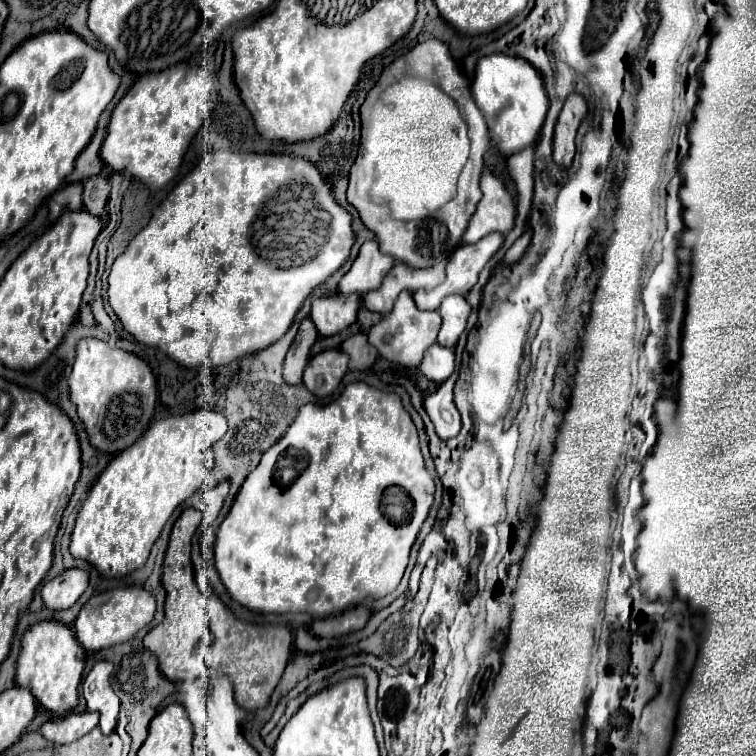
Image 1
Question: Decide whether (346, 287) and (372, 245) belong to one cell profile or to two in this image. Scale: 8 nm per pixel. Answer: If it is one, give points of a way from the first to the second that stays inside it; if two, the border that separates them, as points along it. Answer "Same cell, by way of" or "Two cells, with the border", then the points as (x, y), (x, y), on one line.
Same cell, by way of (364, 266)

